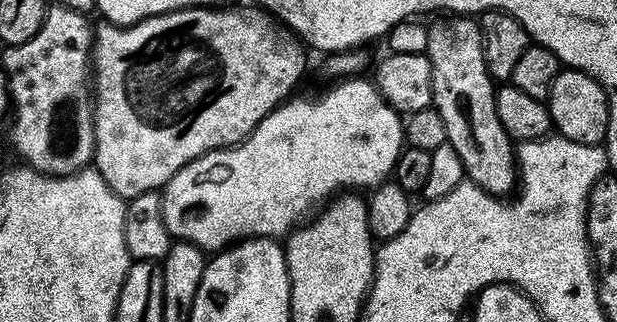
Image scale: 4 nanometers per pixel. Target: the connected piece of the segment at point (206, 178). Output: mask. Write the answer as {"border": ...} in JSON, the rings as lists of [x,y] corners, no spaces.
{"border":[[[365,76],[347,77],[332,83],[326,94],[317,94],[314,98],[290,97],[261,121],[254,128],[249,137],[235,146],[227,146],[224,150],[212,150],[210,154],[204,154],[189,162],[160,191],[161,196],[161,218],[174,239],[182,242],[192,242],[200,250],[206,252],[220,252],[227,246],[232,246],[246,238],[271,238],[281,240],[290,232],[302,225],[318,208],[324,207],[334,196],[342,192],[365,192],[370,188],[376,188],[386,181],[396,171],[397,160],[401,157],[403,143],[405,142],[405,131],[403,129],[402,115],[390,106],[387,99],[381,95],[372,81],[369,82]]]}

